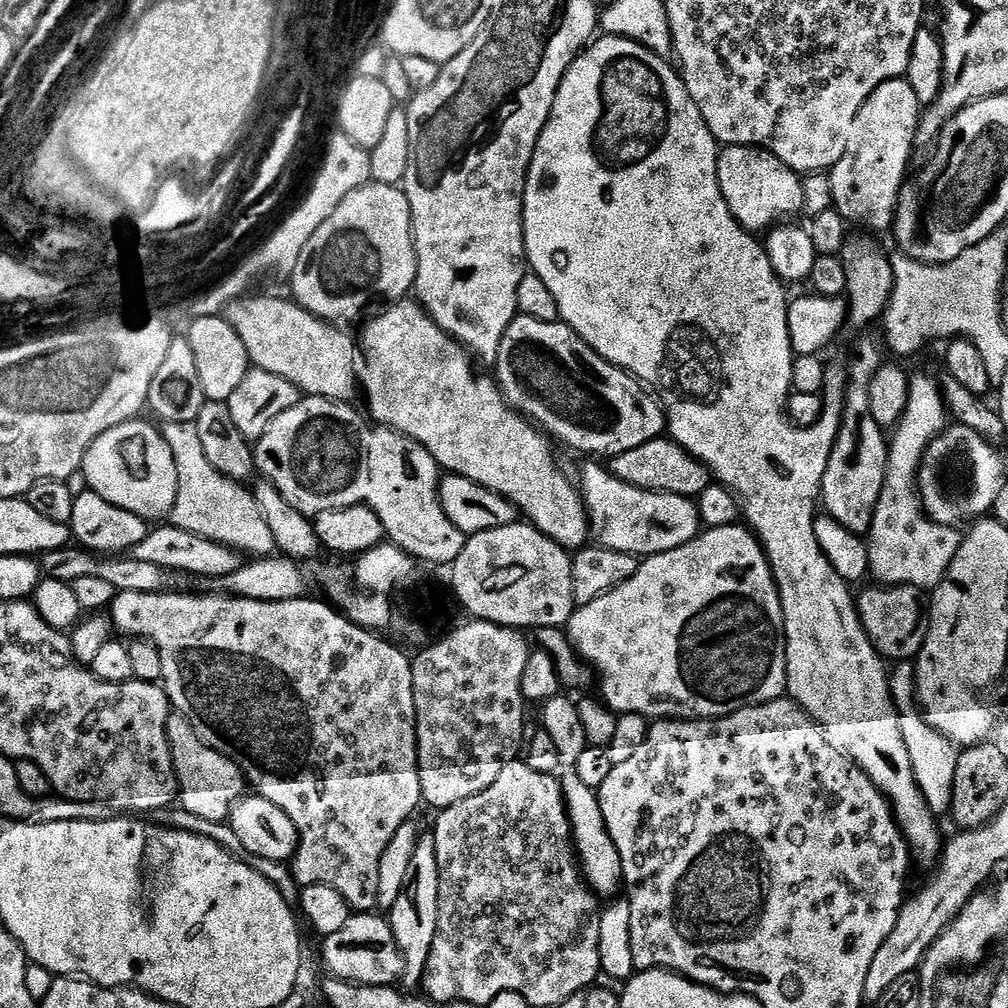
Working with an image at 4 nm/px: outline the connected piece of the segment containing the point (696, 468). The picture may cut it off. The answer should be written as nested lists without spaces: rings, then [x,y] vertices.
[[[664,436],[611,457],[610,471],[613,476],[630,486],[689,498],[699,497],[710,483],[710,473],[705,465],[689,455],[680,444]]]

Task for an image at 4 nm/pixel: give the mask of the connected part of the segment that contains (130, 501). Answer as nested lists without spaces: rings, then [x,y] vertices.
[[[133,418],[116,425],[115,428],[105,428],[102,435],[97,436],[84,452],[83,476],[88,483],[85,485],[91,491],[122,510],[130,510],[130,514],[142,517],[145,522],[153,522],[159,516],[167,517],[175,502],[176,472],[170,446],[165,442],[161,429],[156,424],[147,424],[144,418]]]

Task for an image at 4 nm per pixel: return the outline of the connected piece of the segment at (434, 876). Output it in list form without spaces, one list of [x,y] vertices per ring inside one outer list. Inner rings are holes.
[[[421,835],[417,839],[416,850],[407,867],[404,891],[389,911],[388,921],[395,934],[396,944],[404,958],[404,975],[402,984],[408,988],[418,988],[423,981],[425,964],[433,946],[433,936],[437,928],[439,912],[438,882],[440,868],[437,866],[436,842],[433,835]]]

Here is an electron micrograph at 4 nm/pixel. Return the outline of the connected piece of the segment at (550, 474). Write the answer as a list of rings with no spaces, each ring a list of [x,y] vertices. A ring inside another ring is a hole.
[[[401,299],[388,306],[381,316],[374,317],[364,328],[362,343],[367,347],[363,354],[366,366],[362,369],[362,392],[364,390],[368,396],[375,392],[388,395],[372,396],[368,400],[373,418],[380,423],[377,425],[393,428],[416,440],[430,452],[445,473],[465,476],[467,480],[503,496],[518,509],[527,523],[553,544],[565,550],[579,550],[589,543],[589,517],[581,491],[556,465],[549,437],[509,407],[491,375],[476,376],[476,368],[472,365],[474,360],[468,349],[454,337],[446,335],[415,299]]]

